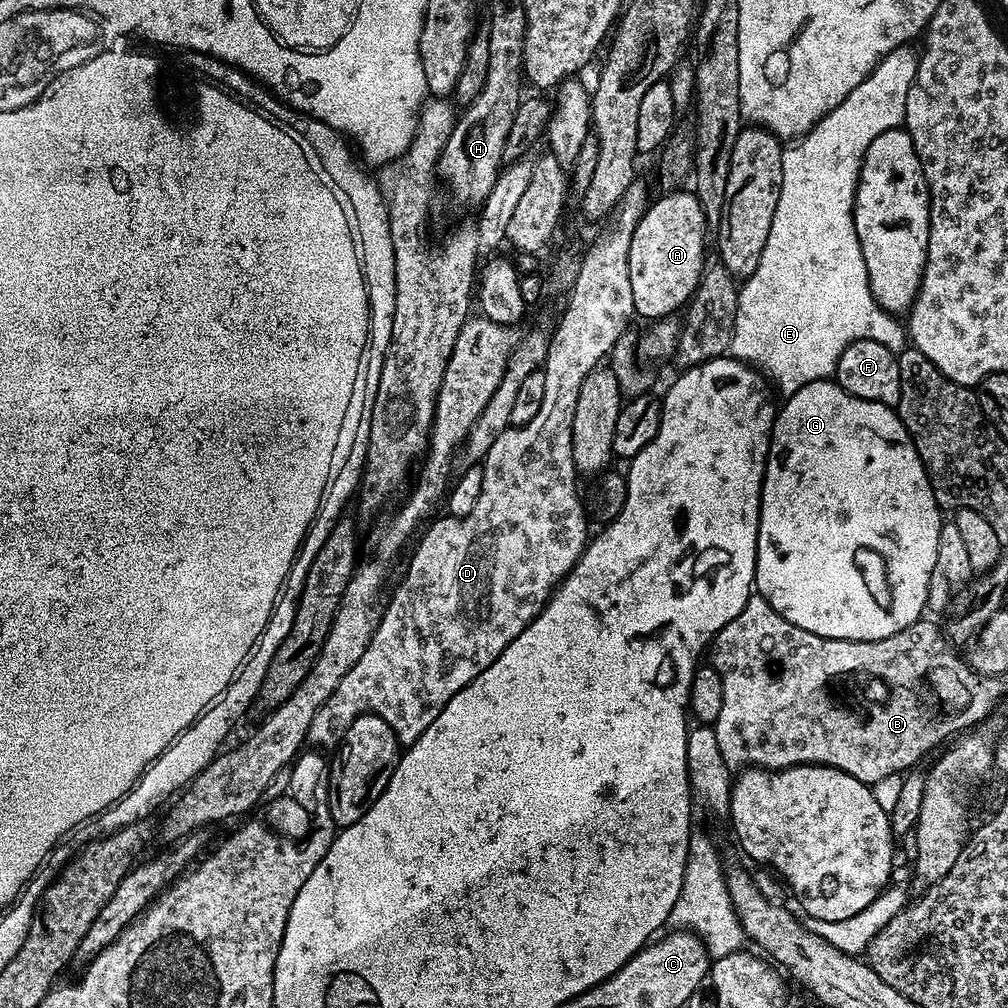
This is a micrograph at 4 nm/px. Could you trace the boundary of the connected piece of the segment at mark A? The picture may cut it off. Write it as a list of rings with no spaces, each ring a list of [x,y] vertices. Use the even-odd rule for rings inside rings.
[[[668,190],[649,203],[648,209],[644,211],[644,217],[638,222],[638,226],[634,230],[634,238],[630,238],[630,286],[634,293],[634,306],[636,307],[636,316],[642,318],[645,316],[645,321],[653,322],[660,320],[666,316],[679,313],[681,309],[687,305],[688,301],[692,299],[696,292],[696,287],[700,285],[700,278],[704,274],[706,261],[704,261],[704,239],[709,239],[709,232],[707,230],[706,220],[703,216],[702,206],[698,202],[695,191],[688,190],[688,192],[680,192],[684,190]]]

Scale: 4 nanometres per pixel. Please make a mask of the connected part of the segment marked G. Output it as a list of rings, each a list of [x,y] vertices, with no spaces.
[[[832,378],[815,380],[806,386],[802,386],[802,390],[798,390],[793,396],[787,397],[783,403],[784,405],[782,403],[779,405],[776,420],[772,424],[772,436],[768,440],[768,460],[764,464],[764,481],[762,482],[762,494],[760,495],[760,521],[758,522],[758,546],[756,547],[755,591],[762,598],[766,598],[766,602],[770,607],[778,614],[782,614],[782,618],[786,618],[786,622],[790,622],[802,630],[810,630],[810,634],[818,634],[823,640],[861,640],[862,642],[870,642],[871,640],[890,638],[890,634],[898,634],[898,630],[906,630],[906,626],[918,622],[925,615],[928,608],[930,574],[934,574],[934,562],[938,562],[938,534],[942,523],[942,517],[940,517],[942,516],[942,510],[934,498],[934,490],[930,486],[926,470],[918,458],[918,450],[914,446],[912,435],[908,433],[906,426],[900,421],[900,414],[895,407],[882,402],[870,402],[866,398],[854,398],[854,394],[842,390],[842,386]]]

